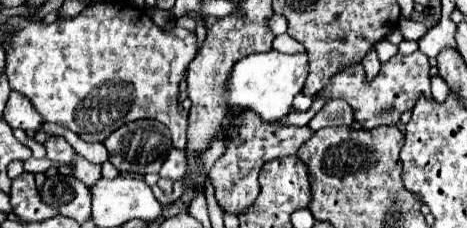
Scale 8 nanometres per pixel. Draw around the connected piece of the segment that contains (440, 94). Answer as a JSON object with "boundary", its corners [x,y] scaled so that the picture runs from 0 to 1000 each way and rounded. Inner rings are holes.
{"boundary":[[[929,333],[921,342],[921,368],[927,430],[940,452],[951,447],[961,408],[957,364],[940,333]]]}

